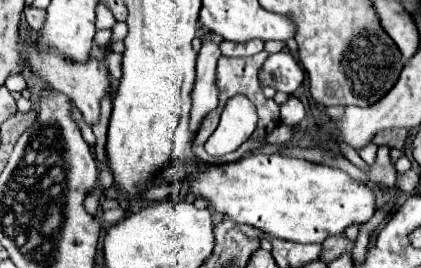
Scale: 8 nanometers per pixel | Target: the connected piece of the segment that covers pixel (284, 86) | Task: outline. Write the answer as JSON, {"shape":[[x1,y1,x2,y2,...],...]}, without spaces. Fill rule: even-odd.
{"shape":[[290,52,270,54,258,72,262,86,272,86,278,92,292,94,304,82,304,70]]}

